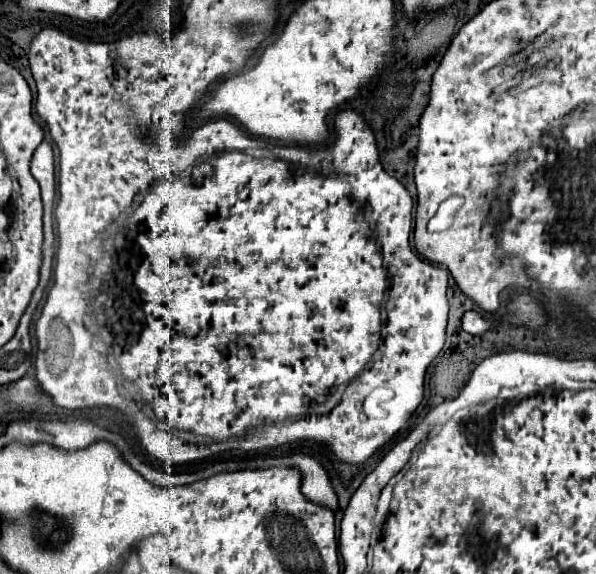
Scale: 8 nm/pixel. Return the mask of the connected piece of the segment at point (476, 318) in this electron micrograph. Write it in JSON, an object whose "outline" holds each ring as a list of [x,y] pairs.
{"outline":[[[475,310],[465,312],[461,318],[461,326],[465,332],[469,334],[483,334],[485,330],[489,330],[489,322],[481,318],[481,314],[477,314]]]}

